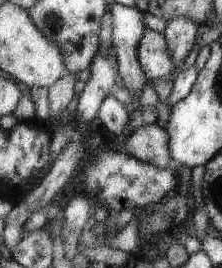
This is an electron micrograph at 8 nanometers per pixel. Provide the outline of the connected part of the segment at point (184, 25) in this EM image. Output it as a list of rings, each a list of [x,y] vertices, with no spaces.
[[[186,16],[174,18],[168,24],[164,36],[167,36],[168,50],[172,53],[176,66],[186,60],[190,50],[196,44],[198,28],[200,28],[200,25],[196,24],[194,20],[190,20],[190,18],[186,18]]]

